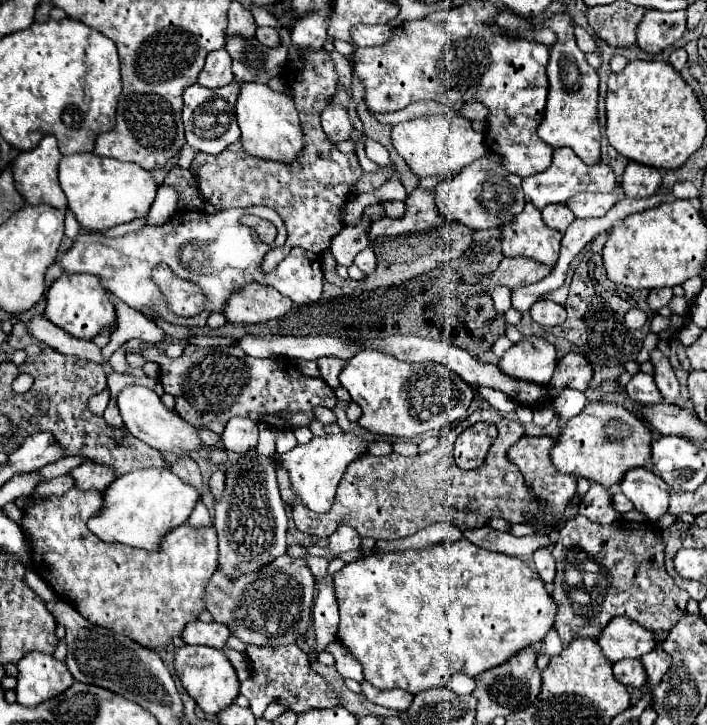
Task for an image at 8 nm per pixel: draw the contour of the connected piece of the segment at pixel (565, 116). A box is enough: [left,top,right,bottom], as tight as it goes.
[531,13,599,165]

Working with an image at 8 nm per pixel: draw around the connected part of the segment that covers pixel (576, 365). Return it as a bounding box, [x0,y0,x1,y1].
[549,351,593,395]

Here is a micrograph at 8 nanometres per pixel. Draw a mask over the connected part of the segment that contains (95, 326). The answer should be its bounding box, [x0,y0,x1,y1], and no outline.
[45,273,117,339]

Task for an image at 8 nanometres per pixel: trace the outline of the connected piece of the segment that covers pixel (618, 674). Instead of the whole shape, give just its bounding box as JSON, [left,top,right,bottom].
[613,661,645,687]

